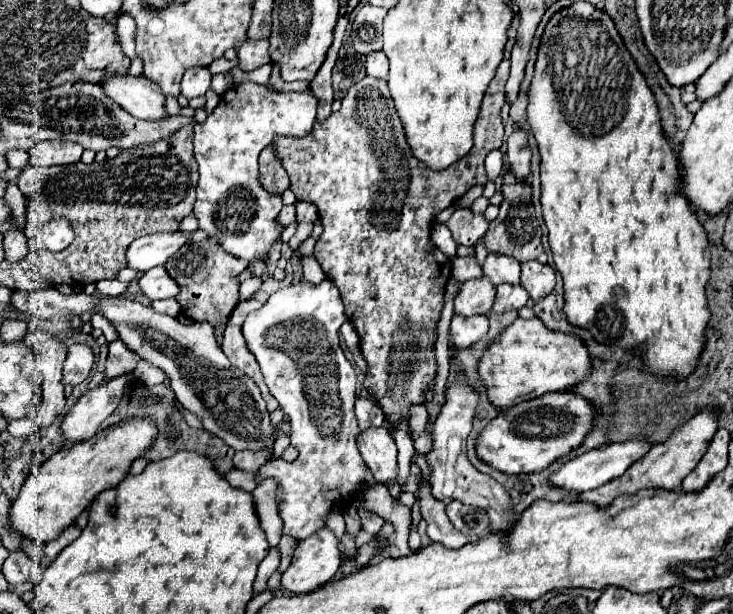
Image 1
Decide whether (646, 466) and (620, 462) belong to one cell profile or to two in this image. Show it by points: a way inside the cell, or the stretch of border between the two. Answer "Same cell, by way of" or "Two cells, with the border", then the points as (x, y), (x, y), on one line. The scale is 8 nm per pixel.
Two cells, with the border (574, 495), (598, 489), (605, 485), (605, 483), (618, 479), (635, 461), (646, 455), (654, 444)

